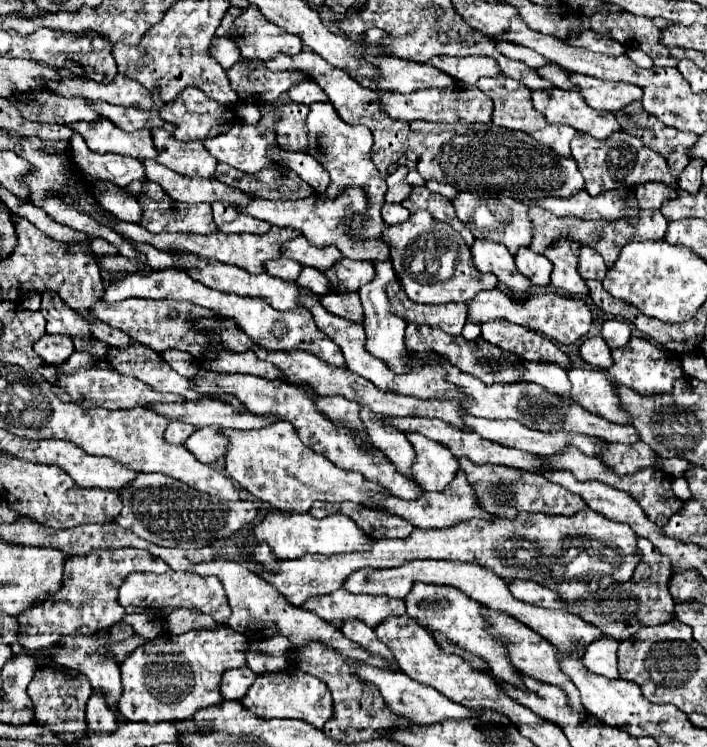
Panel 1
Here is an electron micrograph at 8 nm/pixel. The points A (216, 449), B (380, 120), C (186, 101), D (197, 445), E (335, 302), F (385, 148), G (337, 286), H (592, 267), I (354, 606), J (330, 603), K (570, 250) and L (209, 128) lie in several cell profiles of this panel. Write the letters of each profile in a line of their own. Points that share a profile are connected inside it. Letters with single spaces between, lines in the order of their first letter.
A D
B F
C L
E
G
H
I J
K

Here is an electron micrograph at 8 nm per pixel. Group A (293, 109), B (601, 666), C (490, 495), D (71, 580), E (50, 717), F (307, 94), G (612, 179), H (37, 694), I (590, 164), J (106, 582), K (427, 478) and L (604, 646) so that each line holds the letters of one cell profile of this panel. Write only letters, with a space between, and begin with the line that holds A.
A
B L
C
D J
E H
F
G I
K

